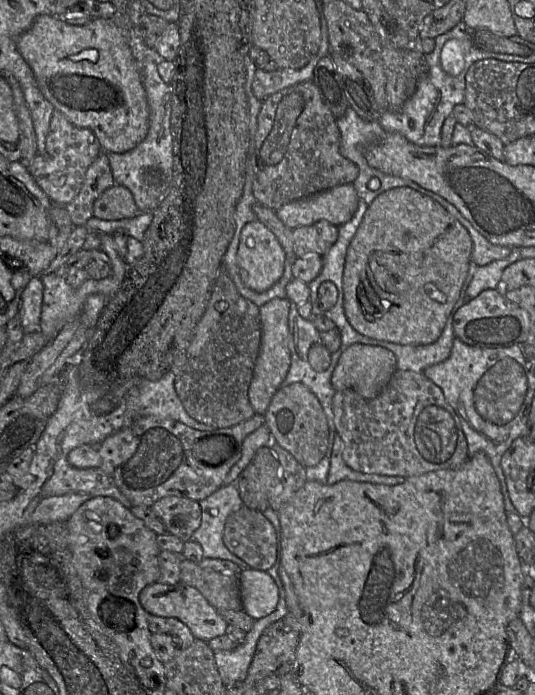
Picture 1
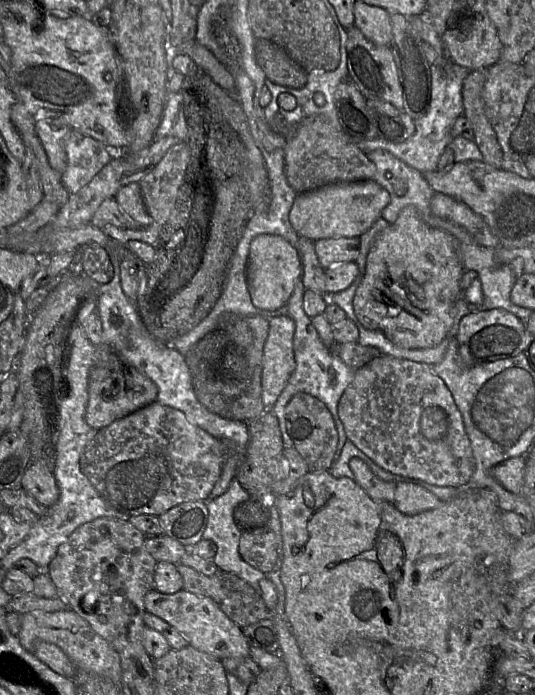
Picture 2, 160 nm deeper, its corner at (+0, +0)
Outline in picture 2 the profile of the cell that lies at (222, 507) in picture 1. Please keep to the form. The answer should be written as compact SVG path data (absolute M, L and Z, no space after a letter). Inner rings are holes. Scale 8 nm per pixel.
M234 477L227 490L220 496L206 501L208 510L208 522L203 532L202 539L213 541L217 546L216 554L213 558L214 563L220 570L231 572L251 584L254 589L260 594L259 581L263 579L265 573L252 567L245 562L238 551L238 544L241 535L241 529L234 520L234 509L239 504L250 499L249 493L241 486L239 481Z

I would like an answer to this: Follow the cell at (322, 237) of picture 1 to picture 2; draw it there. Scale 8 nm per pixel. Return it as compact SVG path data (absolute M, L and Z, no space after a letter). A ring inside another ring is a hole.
M329 238L314 241L314 249L320 265L324 269L355 262L360 254L359 238Z

